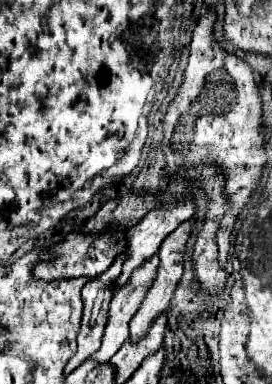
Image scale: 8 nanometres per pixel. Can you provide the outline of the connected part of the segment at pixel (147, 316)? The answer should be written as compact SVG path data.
M194 218L182 222L182 224L180 224L172 234L168 234L168 238L162 242L162 246L160 246L160 250L158 250L158 256L160 256L158 276L156 276L152 288L148 290L144 302L140 304L136 316L134 316L132 322L130 322L130 340L132 340L132 342L140 340L140 338L148 332L148 328L152 326L152 320L156 320L156 316L162 314L162 312L166 310L166 306L170 304L170 300L172 300L172 296L174 296L174 290L176 290L176 286L178 286L178 282L180 282L180 278L182 278L182 272L184 272L184 252L186 252L186 242L188 242L188 236L192 234L192 230L194 230Z

